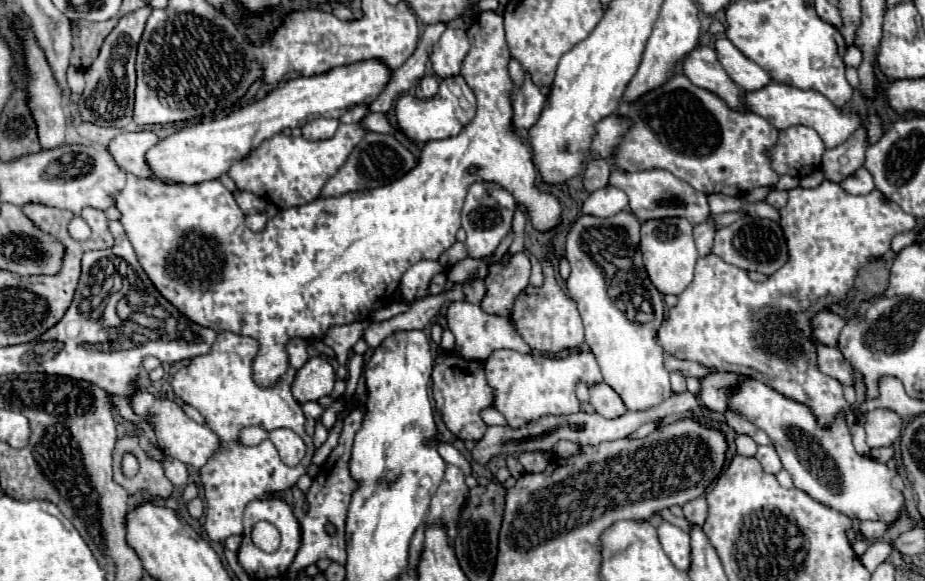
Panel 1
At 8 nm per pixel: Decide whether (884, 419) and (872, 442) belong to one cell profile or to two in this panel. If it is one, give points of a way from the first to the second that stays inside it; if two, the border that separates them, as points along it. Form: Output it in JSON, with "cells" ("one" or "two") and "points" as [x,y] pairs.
{"cells":"one","points":[[876,431]]}

